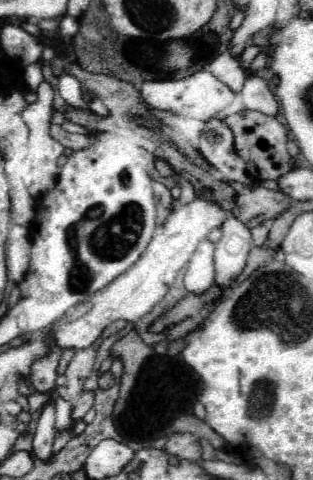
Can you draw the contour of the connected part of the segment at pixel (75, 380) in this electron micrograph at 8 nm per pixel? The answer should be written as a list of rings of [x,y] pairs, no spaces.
[[[88,347],[88,349],[78,349],[76,355],[72,357],[72,361],[68,363],[66,389],[68,389],[68,395],[72,399],[82,393],[82,389],[84,389],[82,381],[88,379],[88,375],[92,373],[94,359],[96,359],[96,347]]]

